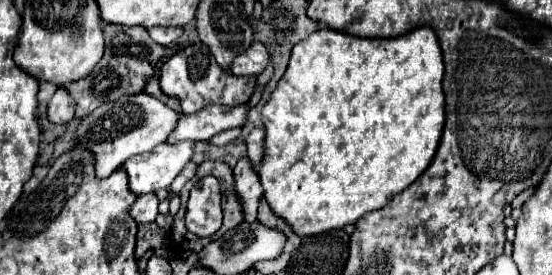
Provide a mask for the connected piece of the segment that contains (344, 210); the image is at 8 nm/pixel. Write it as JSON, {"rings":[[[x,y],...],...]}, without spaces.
{"rings":[[[418,25],[410,33],[388,37],[388,39],[366,39],[342,31],[332,29],[318,29],[310,33],[304,41],[296,43],[292,47],[292,55],[288,61],[288,69],[278,81],[276,89],[272,91],[270,99],[266,101],[262,109],[262,121],[266,127],[266,153],[262,165],[256,169],[264,187],[264,197],[272,211],[286,219],[294,233],[300,237],[324,233],[330,229],[342,229],[350,223],[356,223],[364,213],[370,213],[374,209],[382,209],[396,193],[404,191],[422,171],[430,165],[430,159],[434,157],[434,151],[438,149],[442,129],[444,129],[444,89],[442,89],[442,77],[444,77],[444,61],[438,37],[430,25]]]}

